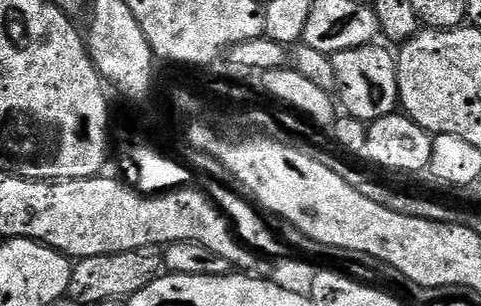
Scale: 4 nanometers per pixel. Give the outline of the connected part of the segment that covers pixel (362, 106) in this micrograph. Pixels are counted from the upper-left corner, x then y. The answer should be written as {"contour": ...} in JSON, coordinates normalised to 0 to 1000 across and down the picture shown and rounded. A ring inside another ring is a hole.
{"contour":[[[788,144],[723,157],[690,183],[699,222],[699,320],[721,376],[763,405],[821,369],[827,327],[827,193]]]}

